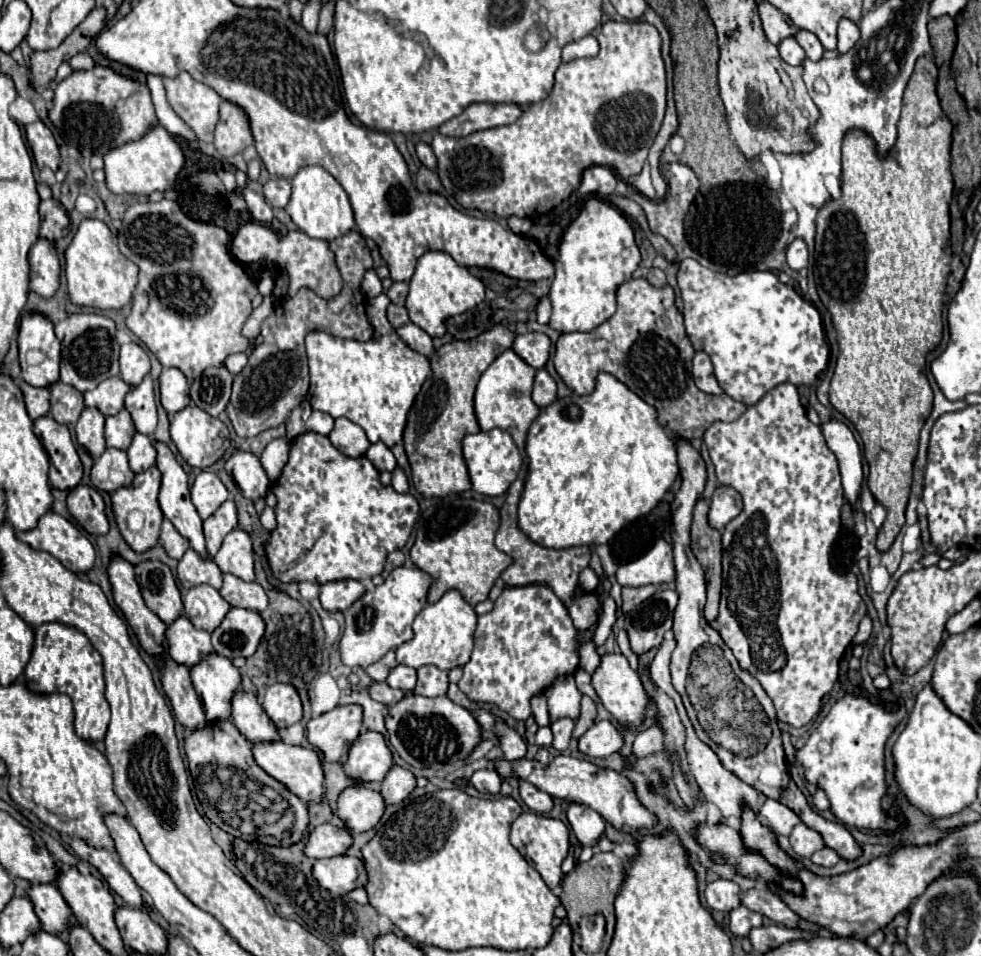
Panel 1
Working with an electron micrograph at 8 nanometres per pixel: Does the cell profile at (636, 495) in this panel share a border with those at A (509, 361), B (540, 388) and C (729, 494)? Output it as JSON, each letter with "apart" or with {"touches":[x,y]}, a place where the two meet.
{"A":{"touches":[527,434]},"B":{"touches":[549,404]},"C":"apart"}

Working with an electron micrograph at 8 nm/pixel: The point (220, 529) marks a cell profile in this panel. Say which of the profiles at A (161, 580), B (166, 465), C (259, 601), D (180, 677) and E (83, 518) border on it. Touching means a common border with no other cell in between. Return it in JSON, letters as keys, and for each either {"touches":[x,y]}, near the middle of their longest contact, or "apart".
{"A":"apart","B":{"touches":[204,539]},"C":"apart","D":"apart","E":"apart"}

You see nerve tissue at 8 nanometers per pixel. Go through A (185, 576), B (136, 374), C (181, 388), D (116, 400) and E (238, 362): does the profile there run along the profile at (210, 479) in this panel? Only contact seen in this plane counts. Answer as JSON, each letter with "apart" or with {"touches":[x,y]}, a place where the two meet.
{"A":"apart","B":"apart","C":"apart","D":"apart","E":"apart"}

